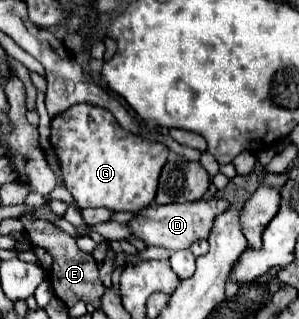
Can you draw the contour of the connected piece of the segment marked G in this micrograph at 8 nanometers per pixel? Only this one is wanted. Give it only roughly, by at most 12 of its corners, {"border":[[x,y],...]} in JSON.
{"border":[[75,104],[51,120],[81,210],[147,208],[169,148]]}

